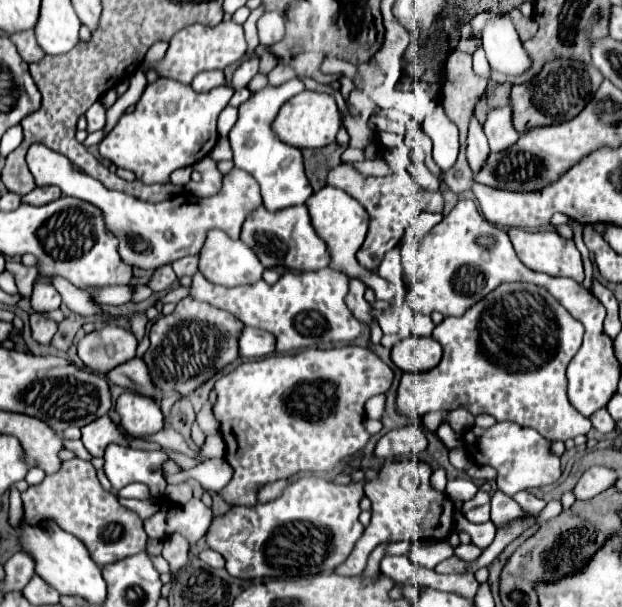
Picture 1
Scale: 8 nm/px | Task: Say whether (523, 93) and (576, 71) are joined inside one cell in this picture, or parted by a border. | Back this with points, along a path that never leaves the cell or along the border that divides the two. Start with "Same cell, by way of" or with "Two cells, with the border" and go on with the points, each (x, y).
Same cell, by way of (556, 97)

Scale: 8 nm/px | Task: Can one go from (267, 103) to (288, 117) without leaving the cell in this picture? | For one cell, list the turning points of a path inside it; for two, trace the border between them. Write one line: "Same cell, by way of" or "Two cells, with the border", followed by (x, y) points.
Two cells, with the border (270, 121), (274, 119), (279, 108), (287, 100), (293, 99), (293, 96), (306, 90)

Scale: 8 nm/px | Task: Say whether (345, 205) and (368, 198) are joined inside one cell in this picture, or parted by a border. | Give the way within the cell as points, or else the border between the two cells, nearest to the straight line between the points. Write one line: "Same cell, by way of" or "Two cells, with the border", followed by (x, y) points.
Two cells, with the border (325, 184), (344, 190), (367, 211), (369, 215), (368, 236), (365, 238), (356, 257), (363, 268), (375, 271)

